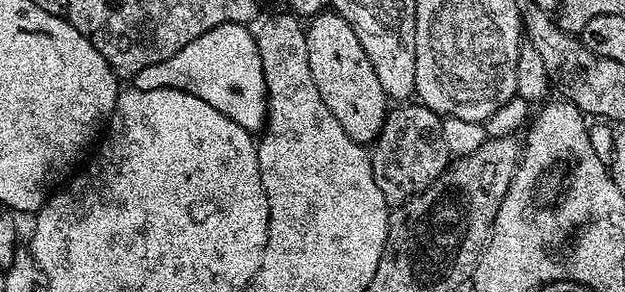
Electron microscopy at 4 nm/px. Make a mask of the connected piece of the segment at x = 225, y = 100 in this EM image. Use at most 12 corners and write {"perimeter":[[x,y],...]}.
{"perimeter":[[219,24],[134,90],[199,96],[250,132],[269,115],[248,25]]}

